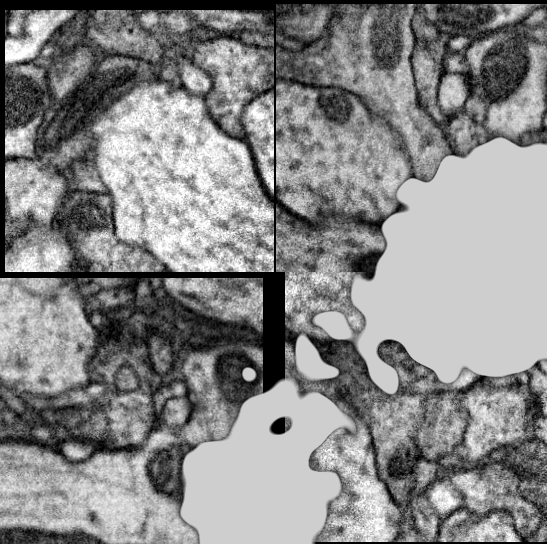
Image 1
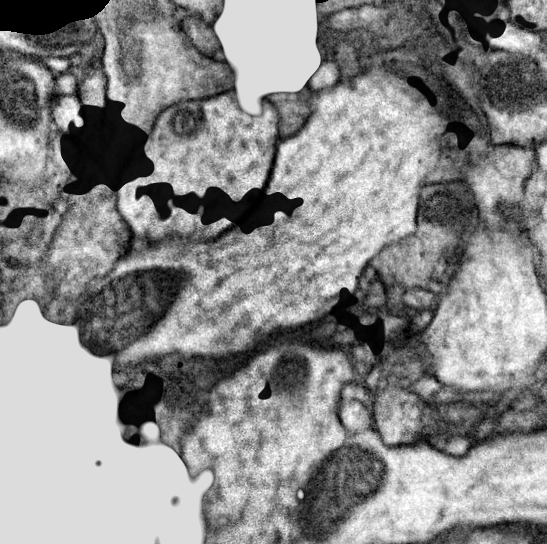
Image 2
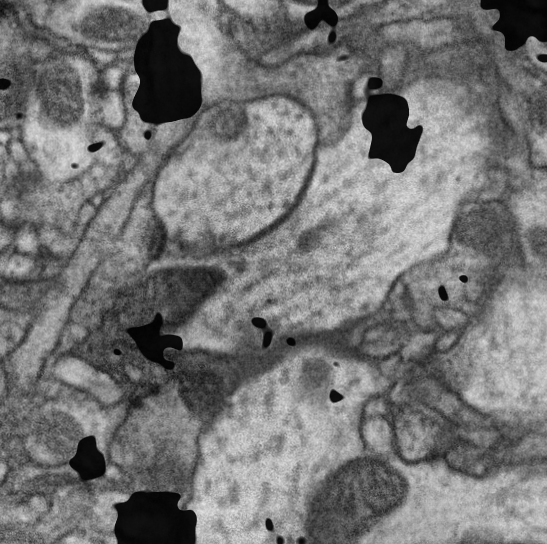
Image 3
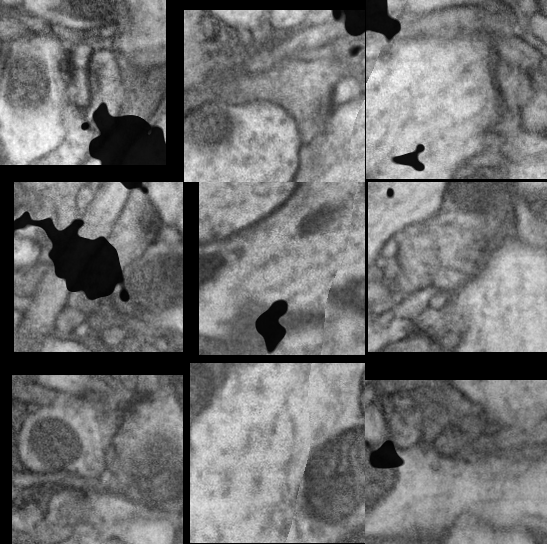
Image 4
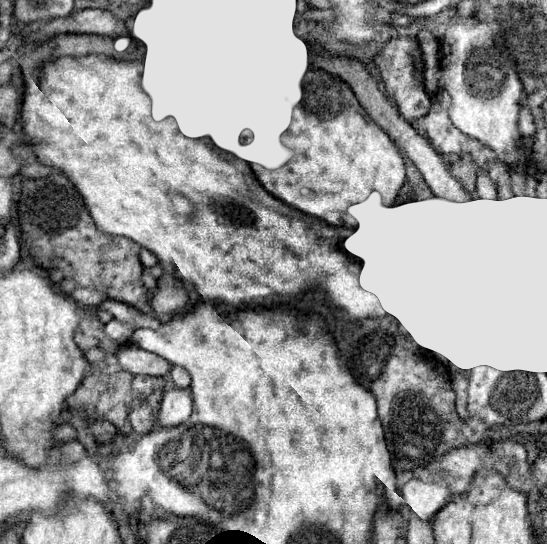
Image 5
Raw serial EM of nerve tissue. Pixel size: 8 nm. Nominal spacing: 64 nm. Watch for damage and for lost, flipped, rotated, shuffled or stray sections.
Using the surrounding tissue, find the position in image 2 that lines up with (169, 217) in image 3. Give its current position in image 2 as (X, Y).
(135, 219)

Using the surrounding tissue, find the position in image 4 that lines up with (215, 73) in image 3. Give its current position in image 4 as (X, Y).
(199, 78)

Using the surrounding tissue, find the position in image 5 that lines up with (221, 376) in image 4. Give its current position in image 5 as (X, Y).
(339, 355)

